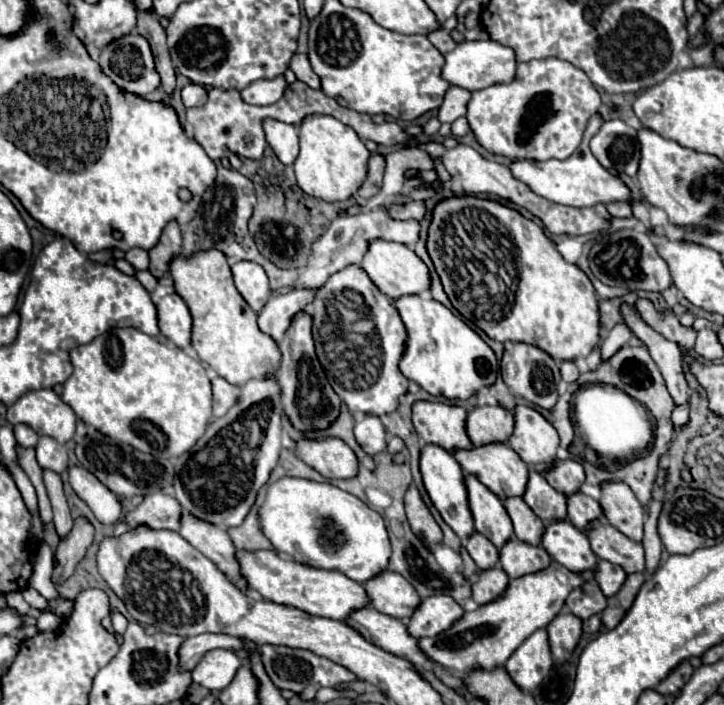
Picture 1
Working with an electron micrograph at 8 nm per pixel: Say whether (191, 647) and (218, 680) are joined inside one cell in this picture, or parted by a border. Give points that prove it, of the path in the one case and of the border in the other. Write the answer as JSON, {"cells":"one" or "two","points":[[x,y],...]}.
{"cells":"two","points":[[191,671],[204,657],[204,654],[208,653],[208,650],[223,648],[238,653]]}

